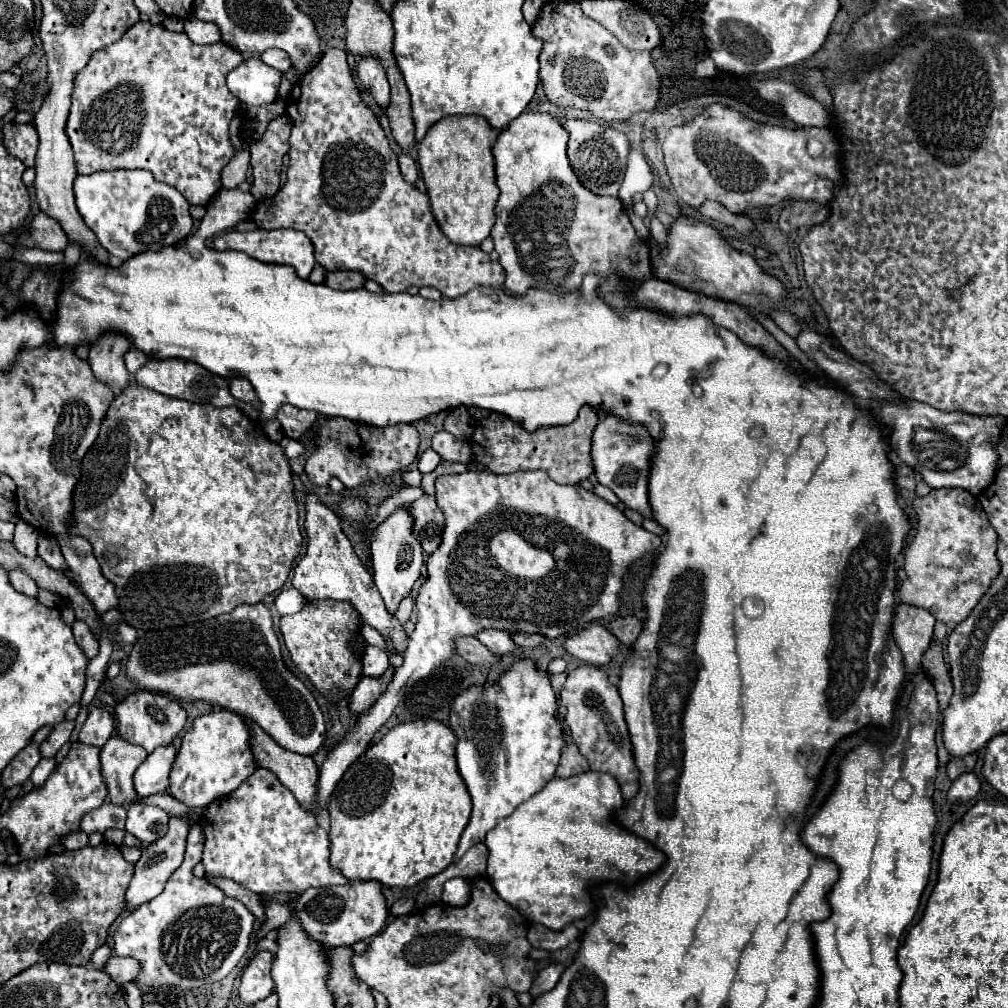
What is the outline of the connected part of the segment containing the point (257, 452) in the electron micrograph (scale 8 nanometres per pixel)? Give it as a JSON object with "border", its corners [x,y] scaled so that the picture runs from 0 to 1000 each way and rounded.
{"border":[[[129,381],[111,397],[105,415],[101,417],[99,433],[81,458],[81,472],[73,486],[73,520],[71,528],[89,536],[93,544],[93,552],[99,558],[101,569],[113,577],[115,589],[119,593],[117,605],[125,619],[135,625],[163,625],[181,621],[187,617],[206,615],[216,609],[230,607],[238,599],[256,599],[266,589],[278,585],[288,569],[290,558],[298,550],[300,530],[296,522],[296,500],[292,494],[292,478],[288,456],[282,450],[280,442],[266,437],[258,419],[246,415],[236,403],[202,403],[190,401],[177,395],[165,395],[147,385],[139,385],[137,381]]]}

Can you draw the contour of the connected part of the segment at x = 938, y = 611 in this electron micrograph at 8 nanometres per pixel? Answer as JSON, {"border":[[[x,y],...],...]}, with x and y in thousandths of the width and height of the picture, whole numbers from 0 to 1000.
{"border":[[[956,484],[925,486],[921,492],[909,494],[905,504],[909,506],[911,524],[897,550],[901,573],[891,581],[889,595],[891,599],[919,603],[929,615],[948,621],[964,607],[992,569],[988,528],[970,494]]]}

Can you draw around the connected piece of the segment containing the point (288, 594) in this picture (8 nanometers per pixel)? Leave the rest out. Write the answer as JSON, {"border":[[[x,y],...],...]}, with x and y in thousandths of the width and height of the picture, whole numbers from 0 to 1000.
{"border":[[[292,583],[280,585],[280,587],[274,591],[274,595],[272,595],[272,603],[274,603],[274,607],[276,607],[278,611],[296,607],[296,605],[300,603],[300,599],[302,599],[302,591],[300,591],[296,585],[292,585]]]}

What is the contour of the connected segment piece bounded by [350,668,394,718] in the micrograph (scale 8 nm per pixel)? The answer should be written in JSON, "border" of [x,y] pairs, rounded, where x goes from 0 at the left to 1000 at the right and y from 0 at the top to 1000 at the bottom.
{"border":[[[385,663],[385,667],[377,675],[375,673],[369,675],[365,671],[361,671],[357,675],[357,679],[353,681],[353,685],[347,690],[347,706],[349,706],[349,712],[357,712],[375,694],[375,690],[383,685],[385,677],[389,675],[389,669],[391,669],[391,663]]]}

